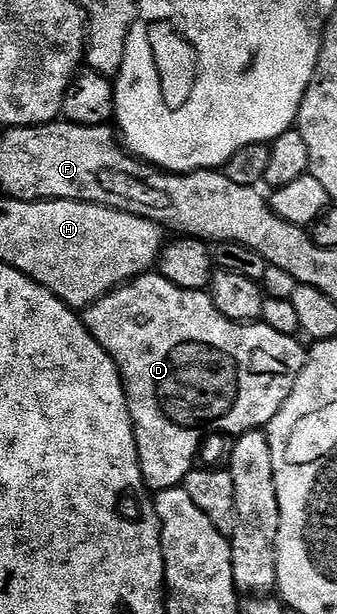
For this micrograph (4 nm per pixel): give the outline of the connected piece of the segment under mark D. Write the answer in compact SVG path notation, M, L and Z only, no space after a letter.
M160 274L136 276L128 284L121 285L114 292L109 292L103 298L96 300L92 306L84 309L83 319L86 330L93 335L95 342L99 342L99 346L103 346L103 350L107 350L109 357L117 364L121 384L125 387L129 417L133 423L133 437L137 443L137 457L143 474L143 482L153 494L184 485L187 474L195 467L195 461L198 459L206 437L213 433L222 433L226 437L236 438L244 432L255 432L268 426L275 418L275 414L279 414L283 402L287 402L291 390L295 390L295 378L299 378L307 359L306 345L301 345L297 336L279 334L279 330L271 330L271 326L267 326L264 322L240 324L238 320L229 320L223 314L219 314L208 291L196 292L180 288L175 286L175 282L171 282L166 276Z

